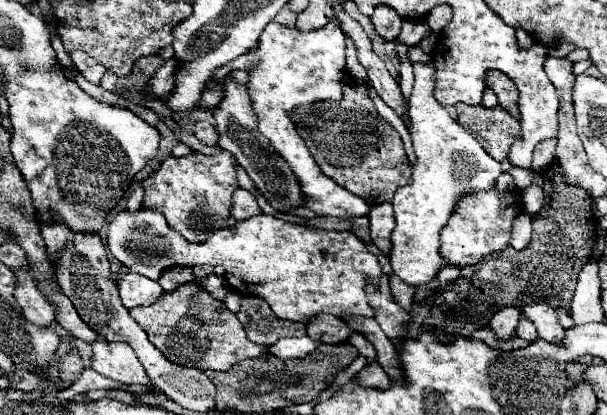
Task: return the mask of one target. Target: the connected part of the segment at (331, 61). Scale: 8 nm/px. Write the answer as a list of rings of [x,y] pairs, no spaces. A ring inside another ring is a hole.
[[[269,22],[259,36],[257,48],[249,50],[247,54],[235,58],[231,64],[225,66],[247,70],[247,90],[251,96],[253,112],[257,116],[257,130],[291,166],[303,192],[303,204],[317,216],[349,218],[369,214],[369,204],[363,198],[345,190],[319,170],[309,148],[305,146],[305,140],[297,132],[295,122],[291,120],[293,110],[299,106],[319,100],[339,100],[343,96],[343,88],[351,78],[346,72],[345,42],[343,30],[333,22],[323,26],[321,30],[315,30],[313,34]]]

